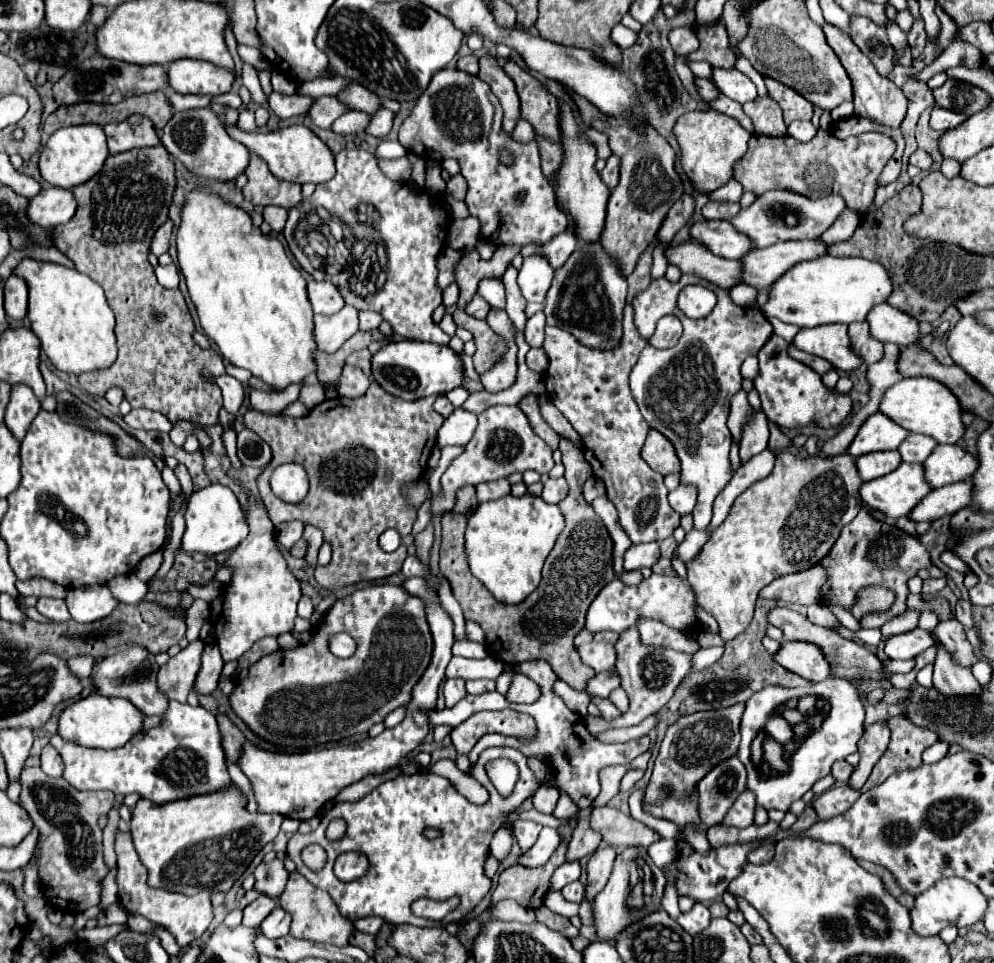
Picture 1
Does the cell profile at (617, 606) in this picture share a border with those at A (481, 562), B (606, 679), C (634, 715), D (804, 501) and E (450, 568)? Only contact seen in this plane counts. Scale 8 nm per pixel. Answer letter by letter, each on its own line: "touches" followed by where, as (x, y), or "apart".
A: apart
B: apart
C: touches (628, 629)
D: touches (693, 590)
E: touches (594, 600)

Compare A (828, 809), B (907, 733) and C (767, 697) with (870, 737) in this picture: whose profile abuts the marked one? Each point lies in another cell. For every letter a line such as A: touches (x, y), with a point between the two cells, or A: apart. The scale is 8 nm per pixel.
A: touches (853, 787)
B: touches (880, 756)
C: touches (859, 739)

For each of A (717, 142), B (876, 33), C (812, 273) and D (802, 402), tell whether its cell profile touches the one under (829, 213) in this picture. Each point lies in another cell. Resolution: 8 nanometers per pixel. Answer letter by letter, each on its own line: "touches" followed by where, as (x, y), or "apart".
A: apart
B: apart
C: apart
D: apart

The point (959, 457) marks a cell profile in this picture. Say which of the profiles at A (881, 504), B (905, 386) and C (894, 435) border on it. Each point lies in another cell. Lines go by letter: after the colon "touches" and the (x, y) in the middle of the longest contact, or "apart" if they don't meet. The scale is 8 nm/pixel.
A: touches (925, 477)
B: touches (947, 443)
C: apart

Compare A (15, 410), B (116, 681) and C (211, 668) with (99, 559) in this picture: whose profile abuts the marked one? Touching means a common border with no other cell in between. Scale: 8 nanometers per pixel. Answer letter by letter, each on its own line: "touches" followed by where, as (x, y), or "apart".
A: touches (30, 426)
B: apart
C: apart

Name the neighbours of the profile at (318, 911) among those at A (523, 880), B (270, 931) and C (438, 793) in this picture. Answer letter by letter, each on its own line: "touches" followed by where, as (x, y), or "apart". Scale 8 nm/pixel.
A: apart
B: touches (289, 914)
C: touches (326, 893)

